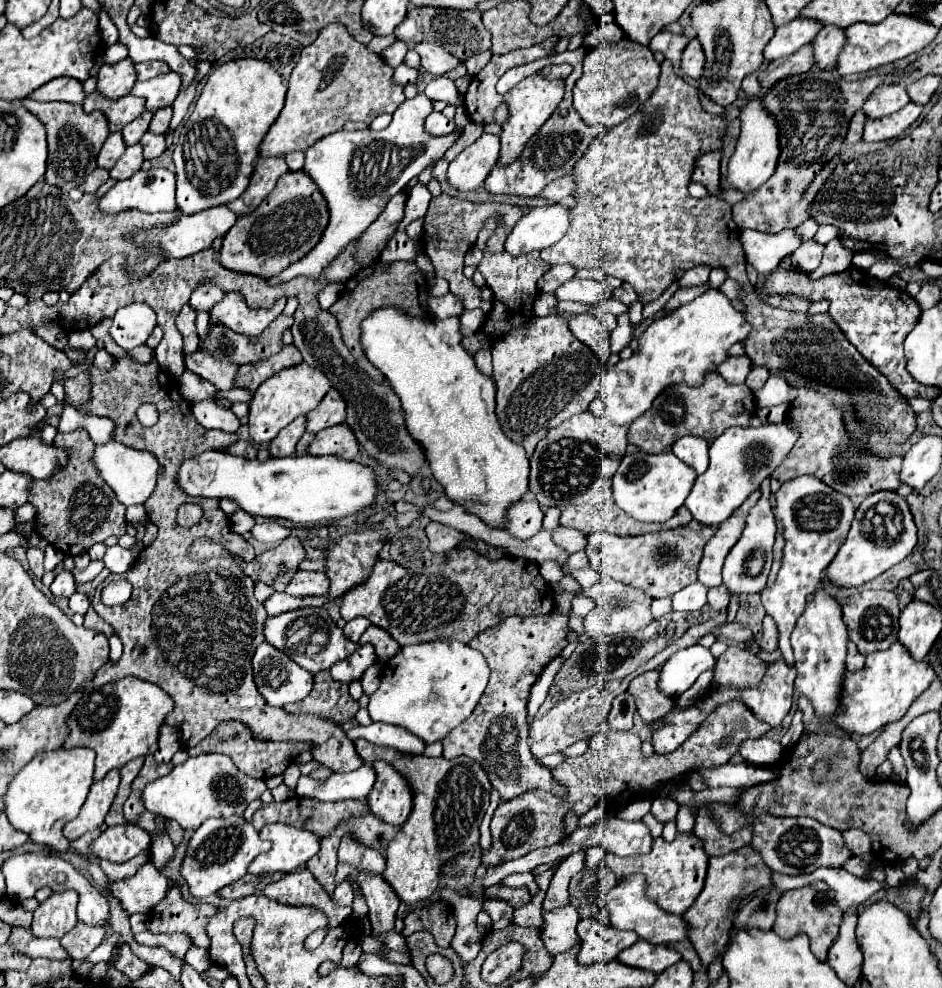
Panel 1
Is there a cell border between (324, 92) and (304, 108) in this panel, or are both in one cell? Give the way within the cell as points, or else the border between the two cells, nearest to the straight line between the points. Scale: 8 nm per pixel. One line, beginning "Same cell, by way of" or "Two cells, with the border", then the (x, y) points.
Same cell, by way of (315, 102)

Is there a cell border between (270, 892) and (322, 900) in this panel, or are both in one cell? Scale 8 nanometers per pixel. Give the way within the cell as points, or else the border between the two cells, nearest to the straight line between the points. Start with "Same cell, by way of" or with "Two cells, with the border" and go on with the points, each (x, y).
Same cell, by way of (291, 884), (309, 899)

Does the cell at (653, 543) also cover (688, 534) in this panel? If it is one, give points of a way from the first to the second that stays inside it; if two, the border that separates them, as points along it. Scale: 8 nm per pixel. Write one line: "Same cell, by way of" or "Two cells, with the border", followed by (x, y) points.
Same cell, by way of (676, 534)

